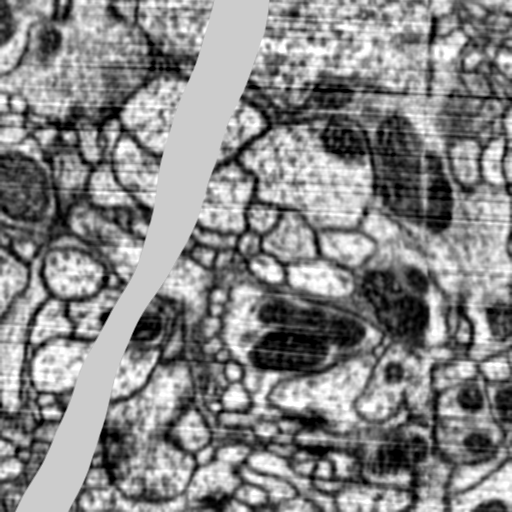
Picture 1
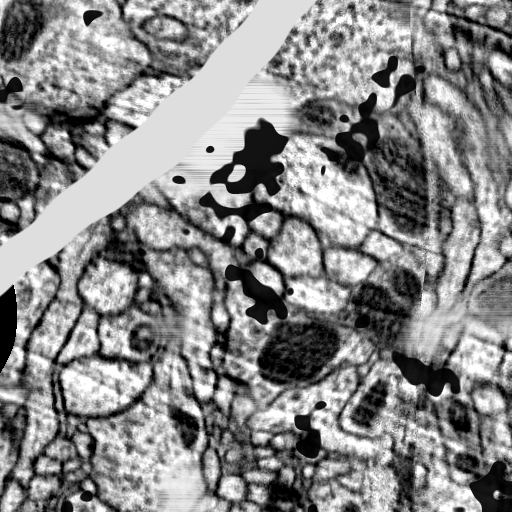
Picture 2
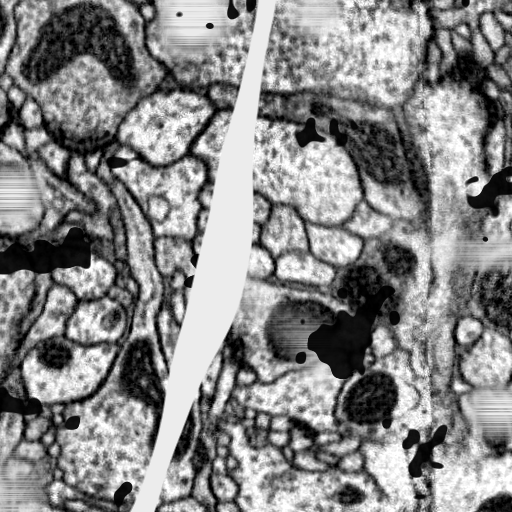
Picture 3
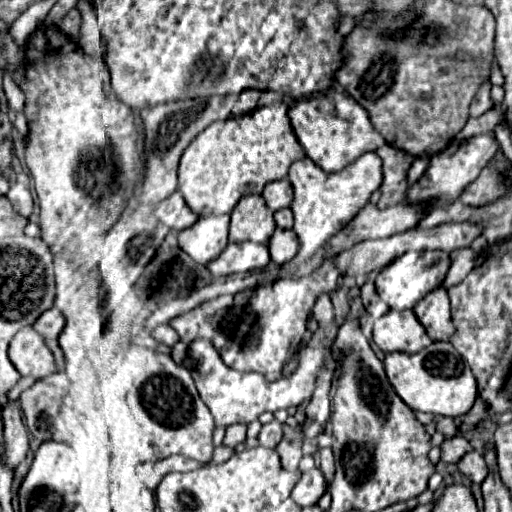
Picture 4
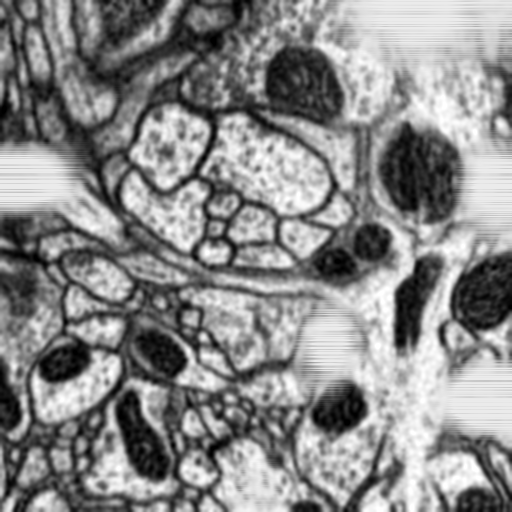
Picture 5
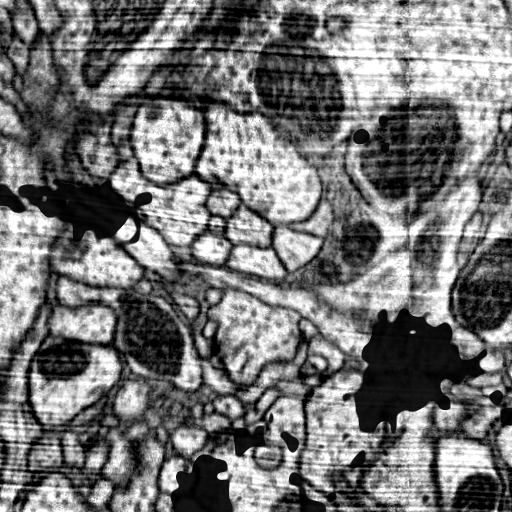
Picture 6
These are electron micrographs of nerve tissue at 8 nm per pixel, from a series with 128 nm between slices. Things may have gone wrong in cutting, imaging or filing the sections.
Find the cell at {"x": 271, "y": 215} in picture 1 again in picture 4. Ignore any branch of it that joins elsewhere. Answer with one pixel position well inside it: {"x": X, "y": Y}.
{"x": 279, "y": 194}

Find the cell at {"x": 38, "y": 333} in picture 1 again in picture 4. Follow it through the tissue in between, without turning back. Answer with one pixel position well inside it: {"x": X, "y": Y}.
{"x": 432, "y": 312}

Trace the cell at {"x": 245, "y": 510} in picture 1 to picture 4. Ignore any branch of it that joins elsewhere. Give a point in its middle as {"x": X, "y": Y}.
{"x": 380, "y": 452}

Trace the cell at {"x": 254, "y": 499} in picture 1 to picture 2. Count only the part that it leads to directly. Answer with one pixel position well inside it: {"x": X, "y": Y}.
{"x": 244, "y": 511}

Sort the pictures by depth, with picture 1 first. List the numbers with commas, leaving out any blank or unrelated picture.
1, 2, 3, 4, 5, 6

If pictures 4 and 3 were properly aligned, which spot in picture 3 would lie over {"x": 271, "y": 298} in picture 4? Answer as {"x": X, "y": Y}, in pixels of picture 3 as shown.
{"x": 266, "y": 305}

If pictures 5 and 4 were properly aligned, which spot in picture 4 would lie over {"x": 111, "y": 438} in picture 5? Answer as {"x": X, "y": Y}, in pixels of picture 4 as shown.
{"x": 398, "y": 440}

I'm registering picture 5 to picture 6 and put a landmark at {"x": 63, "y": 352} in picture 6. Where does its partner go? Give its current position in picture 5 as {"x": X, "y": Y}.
{"x": 64, "y": 356}

